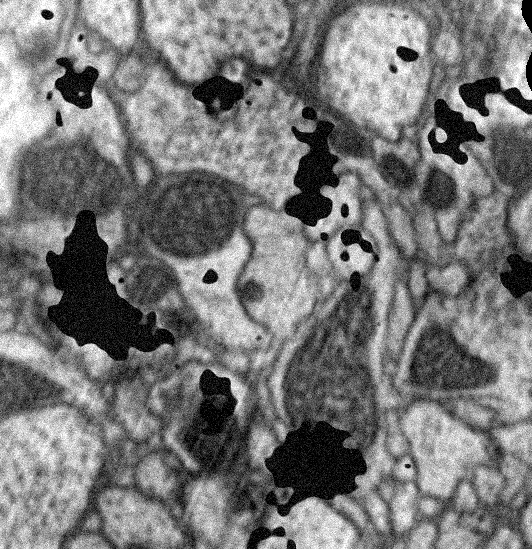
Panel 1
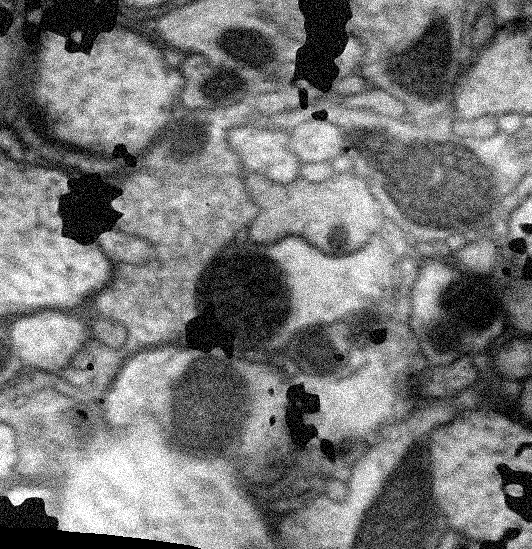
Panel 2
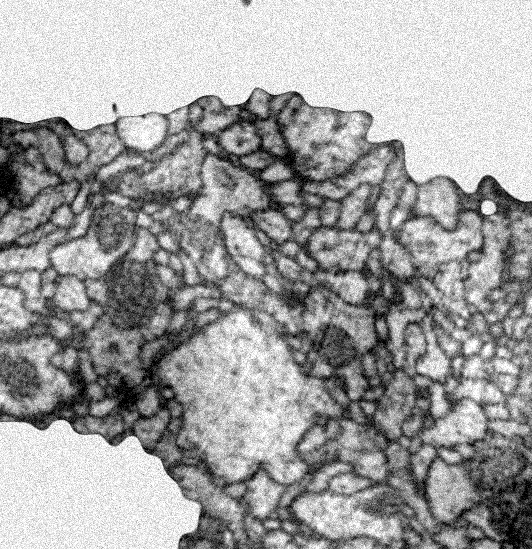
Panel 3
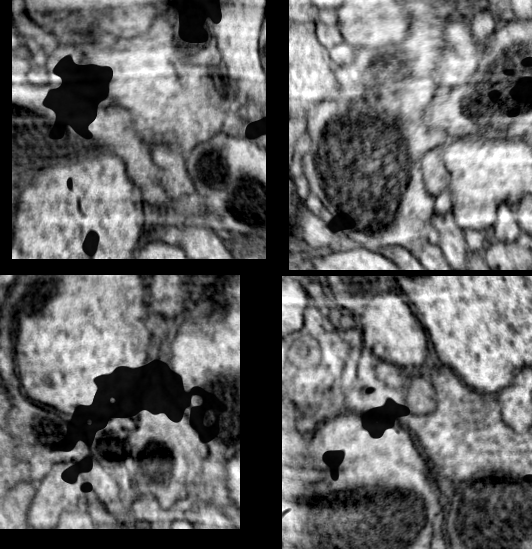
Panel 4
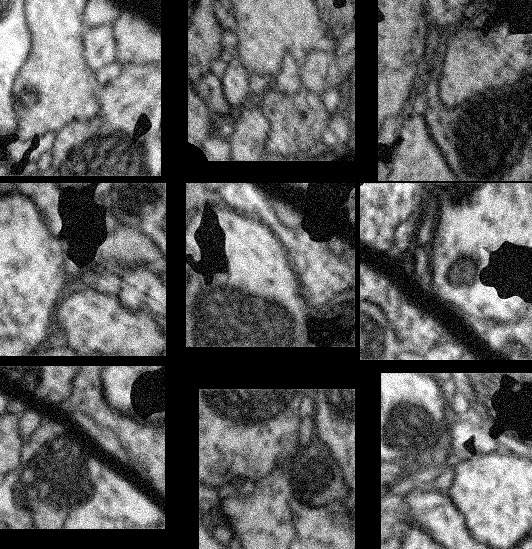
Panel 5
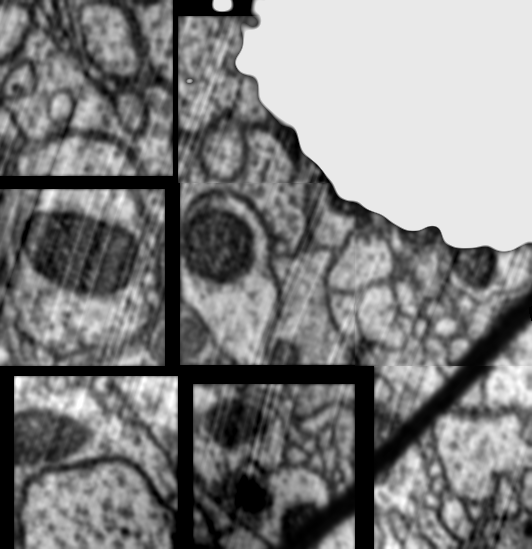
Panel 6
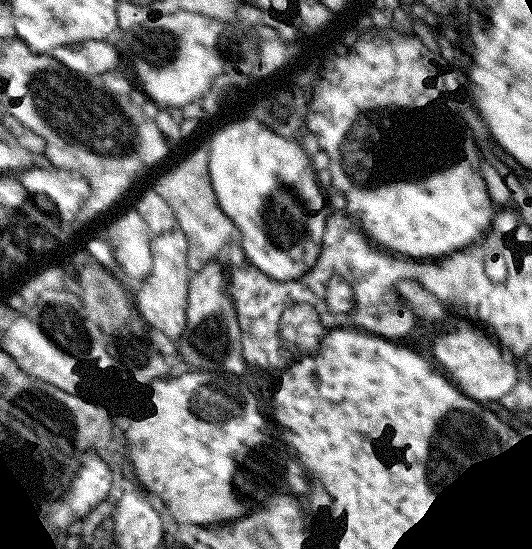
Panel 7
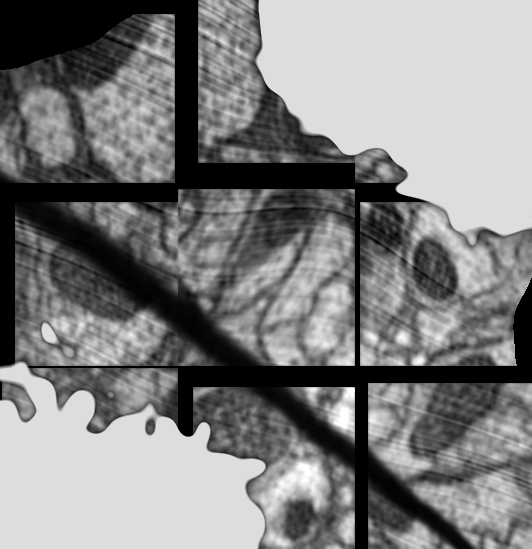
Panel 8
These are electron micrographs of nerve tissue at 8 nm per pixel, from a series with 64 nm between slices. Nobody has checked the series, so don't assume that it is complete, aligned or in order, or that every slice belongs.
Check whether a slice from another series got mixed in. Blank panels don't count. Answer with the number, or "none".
3

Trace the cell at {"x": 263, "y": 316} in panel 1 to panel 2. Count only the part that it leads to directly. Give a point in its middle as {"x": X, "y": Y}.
{"x": 340, "y": 212}

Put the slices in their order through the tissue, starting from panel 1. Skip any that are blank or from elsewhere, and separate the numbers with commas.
1, 2, 4, 5, 6, 7, 8

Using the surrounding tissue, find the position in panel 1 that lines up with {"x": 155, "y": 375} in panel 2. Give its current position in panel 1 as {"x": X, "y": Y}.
{"x": 92, "y": 124}

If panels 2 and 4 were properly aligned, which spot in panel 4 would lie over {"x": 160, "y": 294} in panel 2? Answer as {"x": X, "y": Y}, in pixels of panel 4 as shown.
{"x": 479, "y": 439}

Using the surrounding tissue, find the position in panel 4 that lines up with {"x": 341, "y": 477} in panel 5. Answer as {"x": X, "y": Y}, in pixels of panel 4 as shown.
{"x": 216, "y": 37}

